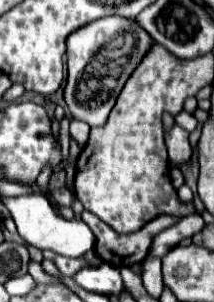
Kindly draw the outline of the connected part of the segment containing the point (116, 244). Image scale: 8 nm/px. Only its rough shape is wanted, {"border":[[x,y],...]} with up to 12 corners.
{"border":[[83,211],[97,237],[95,253],[123,267],[149,255],[153,237],[179,217],[155,217],[131,235],[119,235]]}

